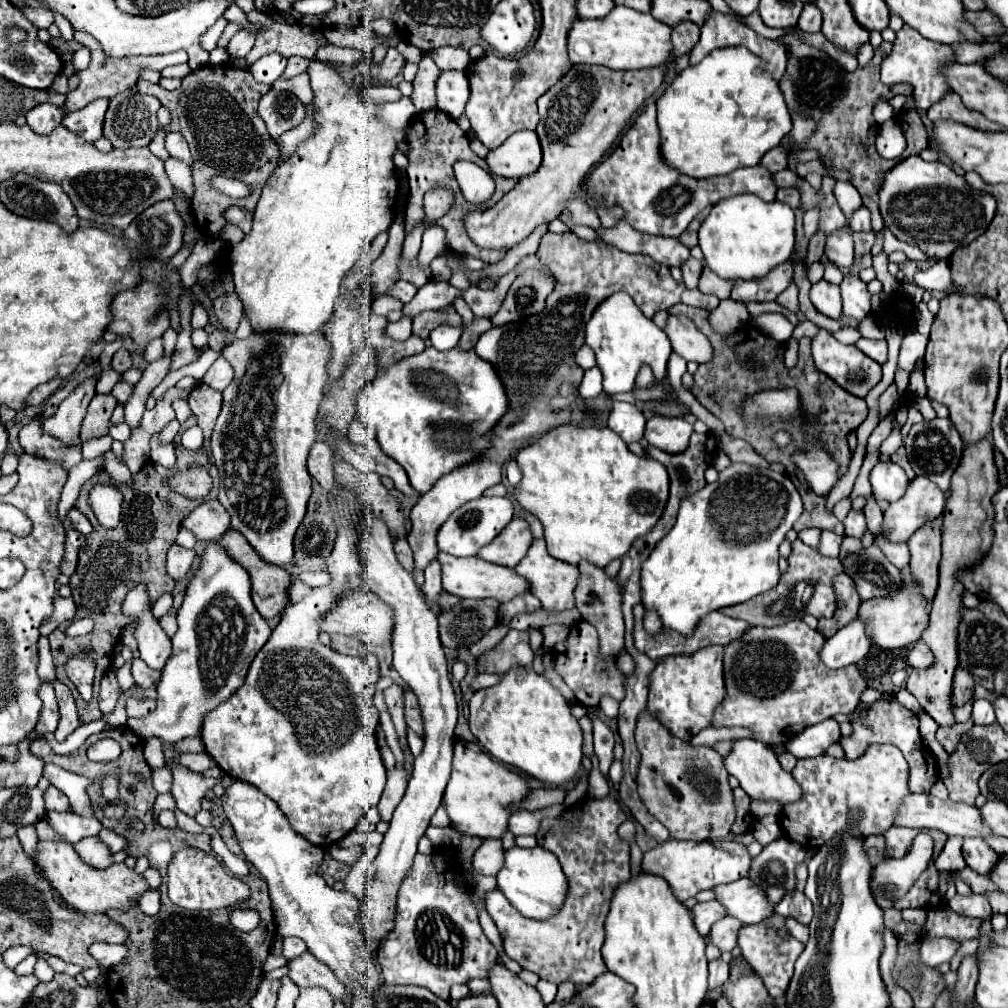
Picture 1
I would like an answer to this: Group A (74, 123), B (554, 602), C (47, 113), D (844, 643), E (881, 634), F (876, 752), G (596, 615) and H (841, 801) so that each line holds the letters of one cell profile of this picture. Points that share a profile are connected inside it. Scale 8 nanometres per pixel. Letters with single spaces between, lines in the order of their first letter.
A
B
C
D
E
F H
G

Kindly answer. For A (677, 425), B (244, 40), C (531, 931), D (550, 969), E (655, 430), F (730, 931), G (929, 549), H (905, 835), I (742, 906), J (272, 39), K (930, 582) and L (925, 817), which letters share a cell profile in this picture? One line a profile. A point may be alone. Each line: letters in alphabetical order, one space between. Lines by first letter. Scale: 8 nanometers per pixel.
A E
B
C D
F
G K
H
I
J
L

